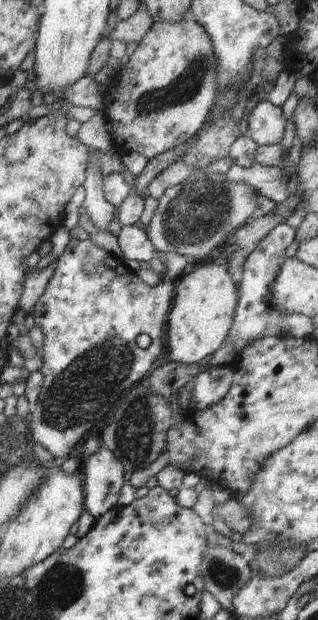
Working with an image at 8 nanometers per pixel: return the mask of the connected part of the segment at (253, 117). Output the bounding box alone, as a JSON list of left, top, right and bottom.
[247,100,286,145]

